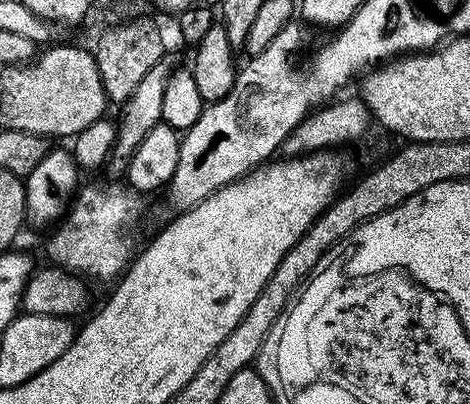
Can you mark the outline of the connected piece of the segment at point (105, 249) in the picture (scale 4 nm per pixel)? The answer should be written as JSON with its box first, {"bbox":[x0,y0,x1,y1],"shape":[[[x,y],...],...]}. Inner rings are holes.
{"bbox":[46,182,142,283],"shape":[[[102,182],[99,186],[83,185],[77,191],[68,213],[53,231],[55,234],[46,242],[46,254],[50,257],[47,259],[53,265],[90,280],[99,278],[102,282],[110,283],[130,265],[136,249],[133,240],[126,235],[126,225],[133,220],[142,202],[138,199],[141,198],[139,191],[119,182]]]}

